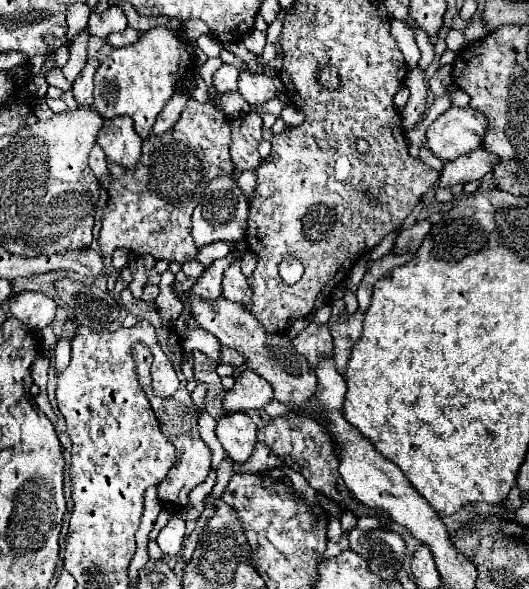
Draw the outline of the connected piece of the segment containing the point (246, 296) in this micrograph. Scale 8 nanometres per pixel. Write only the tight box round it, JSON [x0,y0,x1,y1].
[222,257,250,307]

